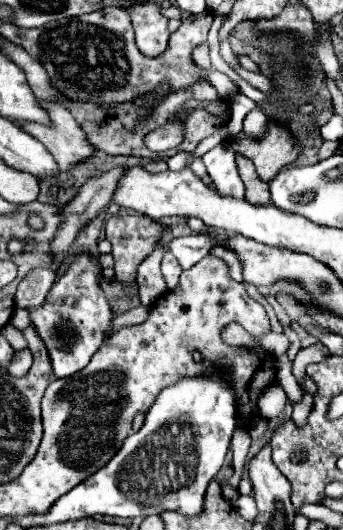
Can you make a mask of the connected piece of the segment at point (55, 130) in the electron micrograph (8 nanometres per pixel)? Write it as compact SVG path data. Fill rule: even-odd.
M40 100L38 102L42 108L48 108L48 116L52 124L18 124L24 132L40 140L48 152L54 156L56 164L60 170L70 170L74 162L84 160L86 156L92 154L92 146L86 142L86 136L78 122L72 118L72 114L58 106Z

